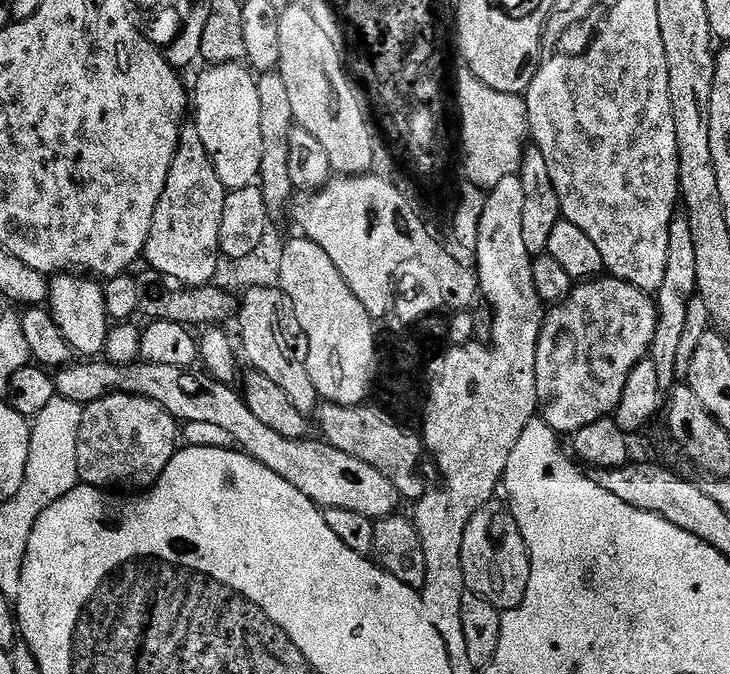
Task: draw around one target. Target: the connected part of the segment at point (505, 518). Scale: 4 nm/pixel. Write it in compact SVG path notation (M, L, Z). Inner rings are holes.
M496 507L480 508L470 518L462 538L462 570L467 591L490 602L501 613L506 613L519 606L522 598L526 598L526 586L530 582L530 558L518 522L507 507Z

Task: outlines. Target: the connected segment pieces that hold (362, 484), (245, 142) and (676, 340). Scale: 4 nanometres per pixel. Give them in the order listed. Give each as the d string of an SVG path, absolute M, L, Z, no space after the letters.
M80 360L59 369L54 381L57 395L85 406L114 393L126 393L158 402L177 421L210 422L213 426L222 426L239 451L274 470L278 478L286 478L294 490L302 490L302 494L306 494L306 498L310 498L321 510L354 510L354 514L362 514L362 518L375 522L399 509L396 507L400 504L401 489L392 484L386 474L374 470L374 466L366 466L366 462L358 462L358 458L350 458L350 454L325 444L323 439L282 438L282 434L268 429L263 422L258 422L258 418L254 418L254 414L250 414L250 406L237 389L235 392L235 387L213 379L203 371L196 371L178 366L158 366L157 363L141 360L130 364Z
M243 63L214 64L203 69L194 88L194 126L226 190L256 184L262 170L261 107L257 77Z
M677 214L670 222L670 250L666 250L666 274L662 278L662 286L654 293L656 311L660 313L660 317L650 359L654 362L654 370L658 370L658 382L664 390L671 389L678 380L678 346L682 343L682 330L686 327L686 310L698 295L697 282L698 261L694 255L694 230L690 230L687 215Z

